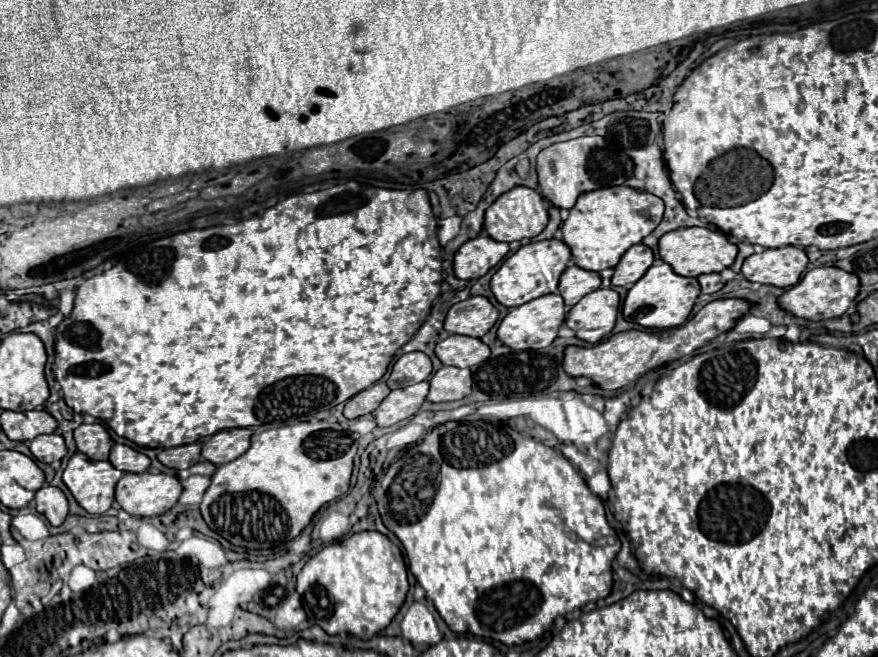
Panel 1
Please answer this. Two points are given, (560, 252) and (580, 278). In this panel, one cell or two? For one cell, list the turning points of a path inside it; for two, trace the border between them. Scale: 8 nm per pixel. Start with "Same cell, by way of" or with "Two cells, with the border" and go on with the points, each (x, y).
Two cells, with the border (558, 293), (558, 283), (560, 277), (562, 276), (562, 273), (564, 273), (564, 271), (569, 267), (569, 264), (572, 263)

